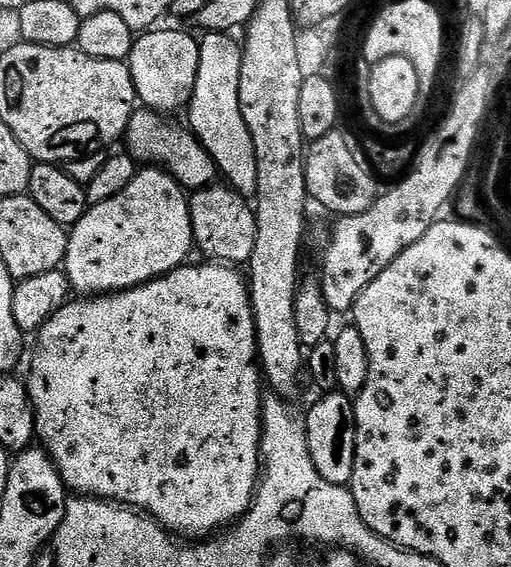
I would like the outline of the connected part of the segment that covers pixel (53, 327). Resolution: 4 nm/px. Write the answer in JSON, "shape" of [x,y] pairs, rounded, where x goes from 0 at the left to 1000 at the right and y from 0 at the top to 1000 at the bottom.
{"shape":[[[436,462],[376,464],[362,464],[339,480],[290,494],[266,508],[249,508],[245,515],[135,527],[68,587],[70,616],[63,621],[51,675],[70,732],[70,776],[110,818],[135,869],[186,875],[190,882],[217,882],[268,898],[313,919],[313,929],[331,940],[384,956],[460,926],[483,907],[493,877],[501,873],[513,831],[513,651],[501,626],[501,577],[479,481],[468,471]]]}

